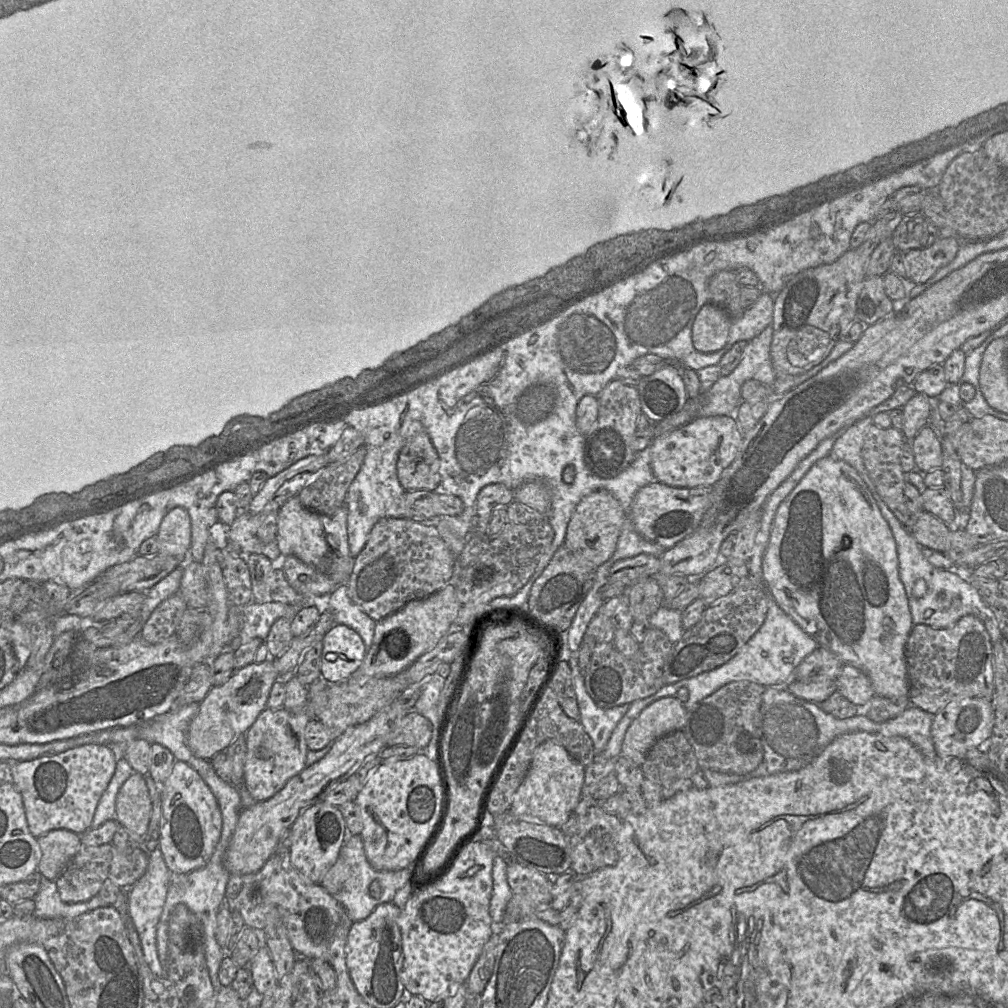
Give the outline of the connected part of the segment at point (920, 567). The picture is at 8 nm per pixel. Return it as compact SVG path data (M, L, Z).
M867 475L867 478L867 483L877 498L877 505L881 514L887 521L896 542L899 577L905 587L913 624L928 625L934 629L945 629L954 626L963 616L974 615L985 625L993 644L1001 641L1001 614L982 600L978 591L966 580L965 574L967 573L936 568L924 557L922 546L883 502L870 475Z

